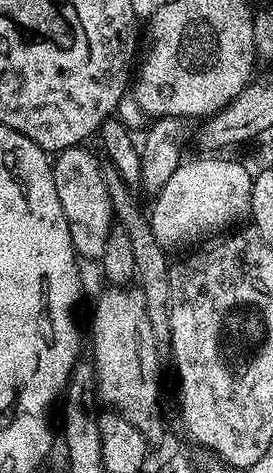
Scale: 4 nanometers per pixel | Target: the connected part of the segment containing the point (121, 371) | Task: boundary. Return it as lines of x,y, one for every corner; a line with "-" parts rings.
109,285
97,299
93,307
93,356
91,362
97,372
97,398
106,408
118,411
131,425
135,425
145,434
150,444
157,442
165,435
161,424
161,387
157,384
157,354
159,348
155,333
151,333
151,317
147,317
147,305
143,293
137,285

